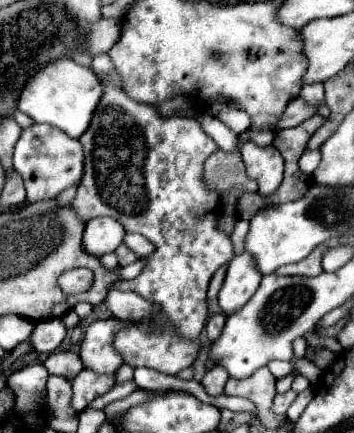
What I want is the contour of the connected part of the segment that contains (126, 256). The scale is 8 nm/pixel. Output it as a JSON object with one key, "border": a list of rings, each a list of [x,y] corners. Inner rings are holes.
{"border":[[[121,244],[115,252],[117,252],[117,258],[119,258],[119,266],[127,266],[127,264],[133,264],[135,260],[139,260],[139,256],[137,256],[135,252],[131,252],[131,250],[129,250],[127,246],[123,246],[123,244]]]}

